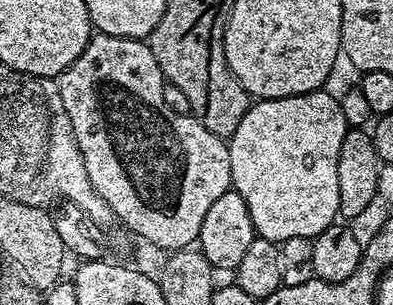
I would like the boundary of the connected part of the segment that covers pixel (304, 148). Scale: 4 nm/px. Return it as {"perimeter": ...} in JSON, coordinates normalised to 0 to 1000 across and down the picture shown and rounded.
{"perimeter":[[[832,302],[768,305],[692,331],[651,328],[583,452],[578,492],[595,630],[623,652],[649,761],[677,790],[723,797],[758,777],[796,784],[855,734],[863,711],[858,508],[868,508],[868,469],[888,413],[863,348],[863,318]]]}

